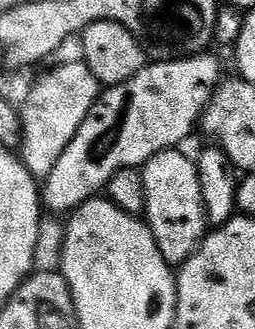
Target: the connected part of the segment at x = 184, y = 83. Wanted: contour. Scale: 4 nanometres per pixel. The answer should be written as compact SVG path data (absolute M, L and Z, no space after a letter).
M211 54L185 56L183 60L159 60L147 63L128 82L115 84L103 91L92 106L88 118L76 130L76 138L68 142L68 150L60 154L60 162L44 178L40 188L40 199L47 209L54 212L73 214L81 204L95 199L110 187L110 179L125 168L141 169L156 154L169 152L182 146L182 143L199 127L202 113L205 112L218 85L224 79L222 64Z

